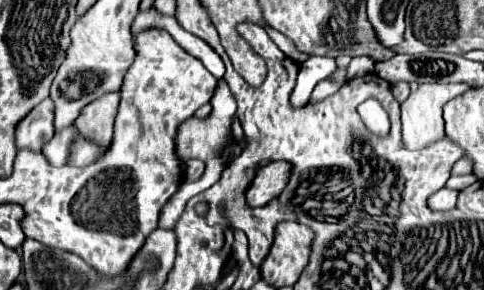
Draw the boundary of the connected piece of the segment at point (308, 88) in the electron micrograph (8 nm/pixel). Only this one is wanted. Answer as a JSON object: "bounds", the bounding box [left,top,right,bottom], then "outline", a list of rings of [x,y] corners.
{"bounds":[291,56,337,108],"outline":[[[309,56],[301,64],[301,72],[297,76],[297,84],[295,84],[295,90],[291,94],[291,104],[295,108],[307,104],[315,84],[319,80],[329,78],[335,70],[337,70],[337,64],[335,64],[333,58],[327,58],[327,56]]]}

